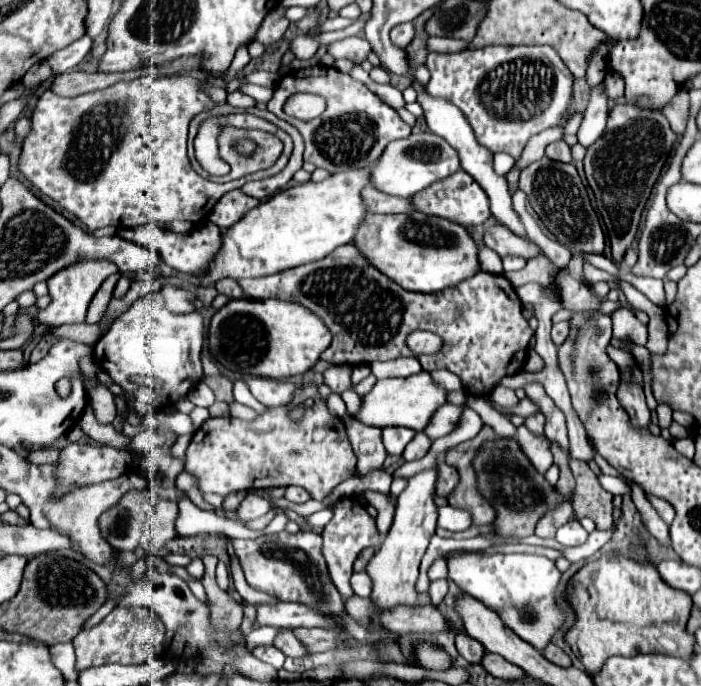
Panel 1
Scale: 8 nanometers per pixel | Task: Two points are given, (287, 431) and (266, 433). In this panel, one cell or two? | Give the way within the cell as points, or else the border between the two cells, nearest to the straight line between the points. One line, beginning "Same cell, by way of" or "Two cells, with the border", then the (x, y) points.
Same cell, by way of (275, 435)

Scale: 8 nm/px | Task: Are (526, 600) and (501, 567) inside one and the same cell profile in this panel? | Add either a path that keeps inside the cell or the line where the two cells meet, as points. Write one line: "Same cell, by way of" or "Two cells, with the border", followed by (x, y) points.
Same cell, by way of (512, 584)

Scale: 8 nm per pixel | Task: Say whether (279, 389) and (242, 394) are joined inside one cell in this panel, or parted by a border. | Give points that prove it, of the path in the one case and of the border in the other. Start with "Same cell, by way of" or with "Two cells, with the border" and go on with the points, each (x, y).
Two cells, with the border (244, 378), (246, 386), (248, 386), (248, 388), (251, 390), (251, 393), (262, 404), (264, 404), (264, 406), (267, 407)

